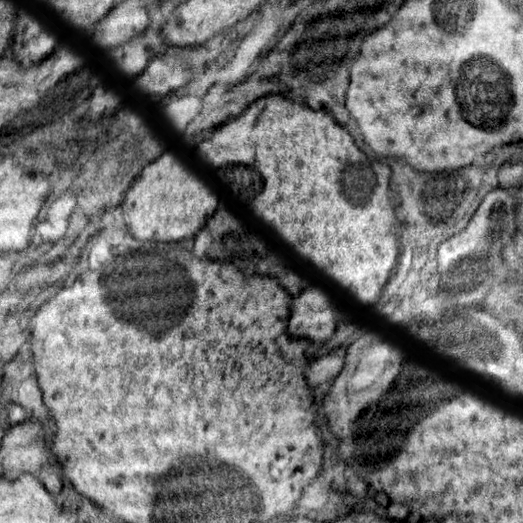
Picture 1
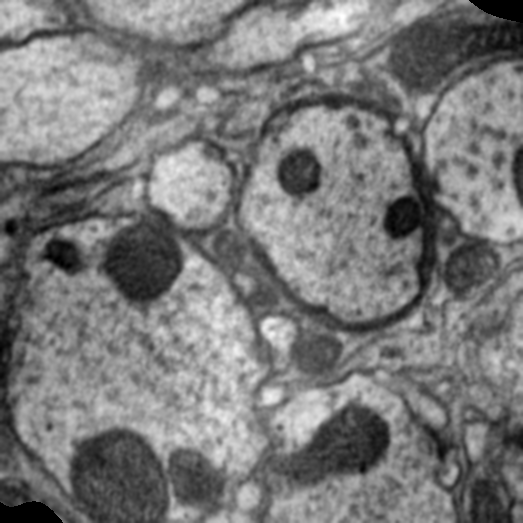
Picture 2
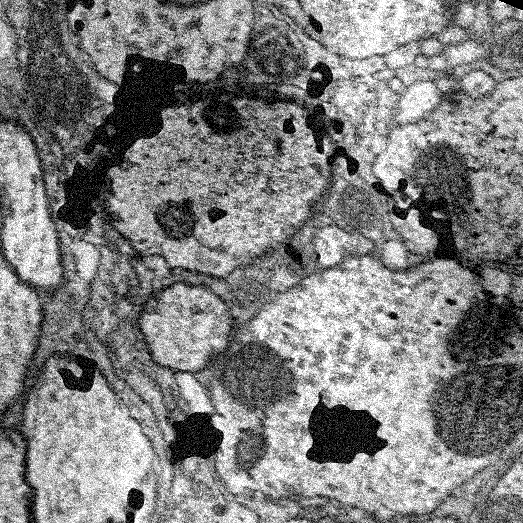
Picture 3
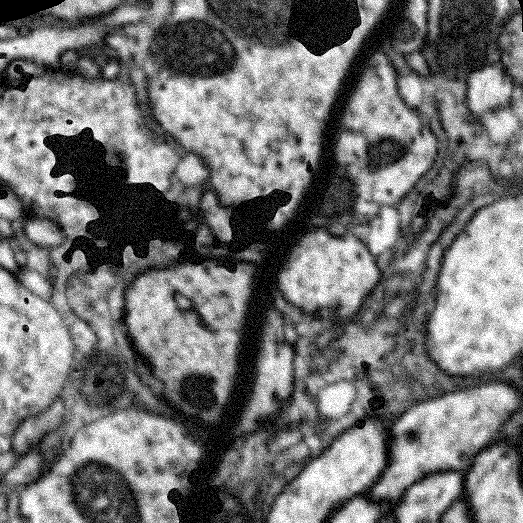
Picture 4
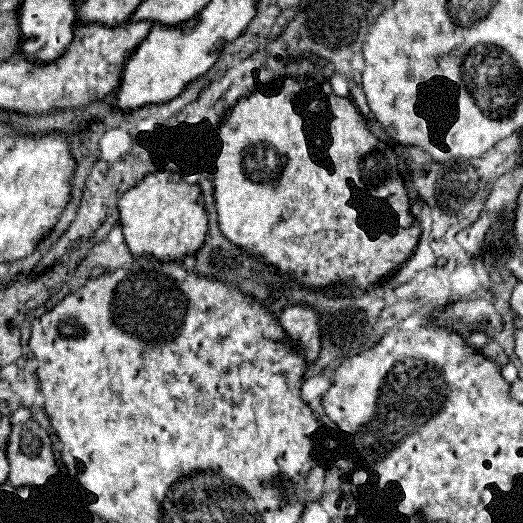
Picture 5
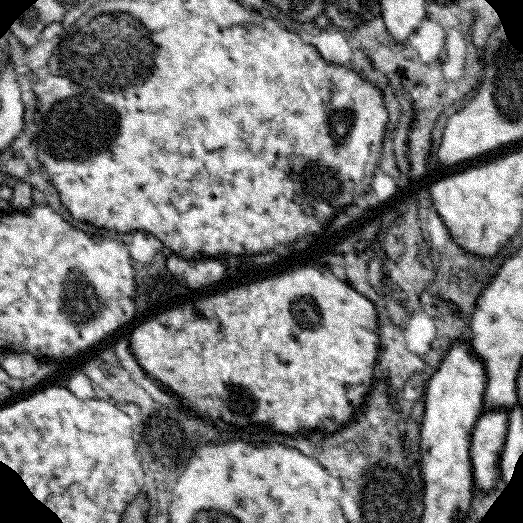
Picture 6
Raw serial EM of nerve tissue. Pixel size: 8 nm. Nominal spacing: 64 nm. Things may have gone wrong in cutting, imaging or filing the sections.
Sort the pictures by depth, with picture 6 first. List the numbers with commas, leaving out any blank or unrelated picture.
6, 4, 3, 2, 5, 1

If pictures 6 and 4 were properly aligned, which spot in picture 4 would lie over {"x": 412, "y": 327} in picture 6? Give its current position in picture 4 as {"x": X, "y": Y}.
{"x": 326, "y": 402}

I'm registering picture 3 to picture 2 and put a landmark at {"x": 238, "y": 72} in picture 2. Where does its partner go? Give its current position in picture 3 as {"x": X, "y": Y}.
{"x": 71, "y": 278}

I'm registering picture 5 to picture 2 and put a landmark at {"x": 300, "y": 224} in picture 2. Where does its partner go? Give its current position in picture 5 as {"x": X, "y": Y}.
{"x": 283, "y": 212}

